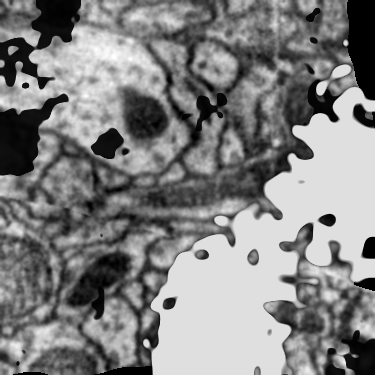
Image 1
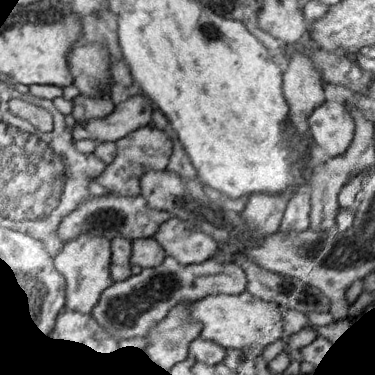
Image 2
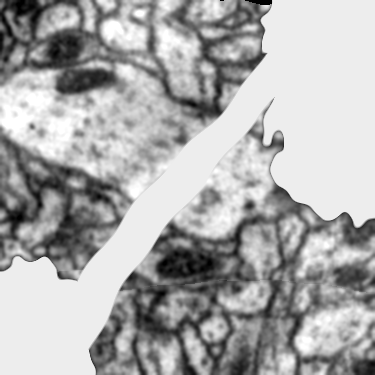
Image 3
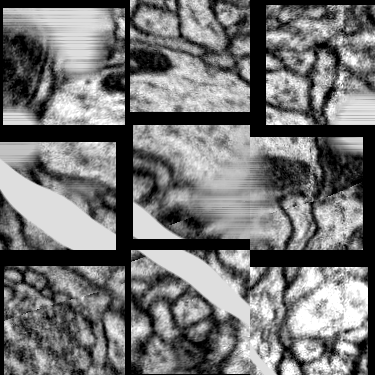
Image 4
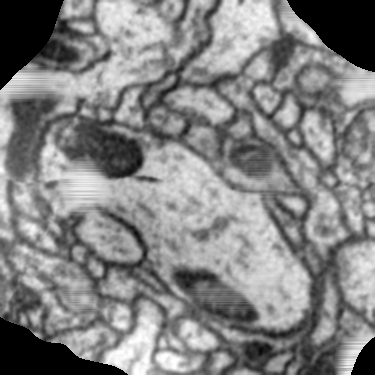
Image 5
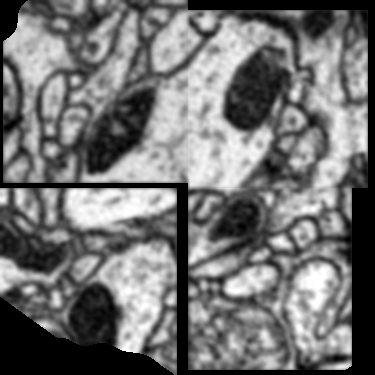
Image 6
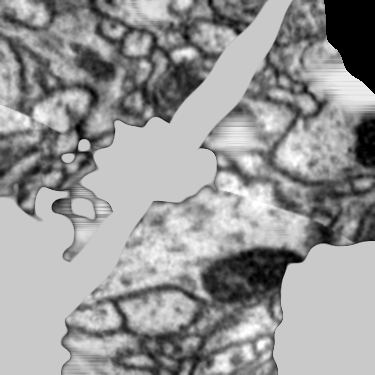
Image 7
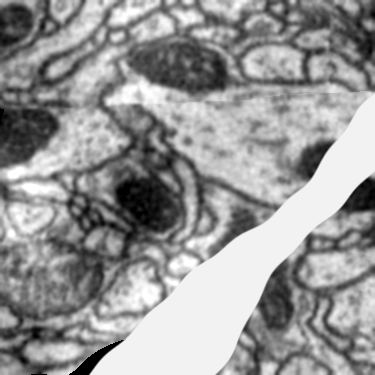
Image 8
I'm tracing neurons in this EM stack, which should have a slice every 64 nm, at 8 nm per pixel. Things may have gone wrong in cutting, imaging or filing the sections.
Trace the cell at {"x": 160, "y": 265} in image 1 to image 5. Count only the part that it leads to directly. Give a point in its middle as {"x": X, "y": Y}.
{"x": 204, "y": 103}

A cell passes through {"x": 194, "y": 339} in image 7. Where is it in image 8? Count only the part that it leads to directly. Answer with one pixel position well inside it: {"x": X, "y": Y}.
{"x": 265, "y": 23}

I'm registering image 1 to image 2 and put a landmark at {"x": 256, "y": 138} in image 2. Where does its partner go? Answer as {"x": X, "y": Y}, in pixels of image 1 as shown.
{"x": 155, "y": 112}

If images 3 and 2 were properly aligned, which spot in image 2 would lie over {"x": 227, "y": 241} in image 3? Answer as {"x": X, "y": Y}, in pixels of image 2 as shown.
{"x": 231, "y": 202}

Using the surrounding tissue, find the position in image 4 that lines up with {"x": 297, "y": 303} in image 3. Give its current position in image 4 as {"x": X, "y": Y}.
{"x": 284, "y": 283}

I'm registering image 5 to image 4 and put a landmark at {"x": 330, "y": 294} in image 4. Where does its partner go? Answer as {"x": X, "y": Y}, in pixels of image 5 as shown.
{"x": 137, "y": 38}

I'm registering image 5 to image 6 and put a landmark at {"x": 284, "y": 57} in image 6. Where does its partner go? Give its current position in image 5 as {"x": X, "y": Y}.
{"x": 64, "y": 124}

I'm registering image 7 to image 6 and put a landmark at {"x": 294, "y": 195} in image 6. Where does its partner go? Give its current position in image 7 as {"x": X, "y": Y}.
{"x": 121, "y": 78}

